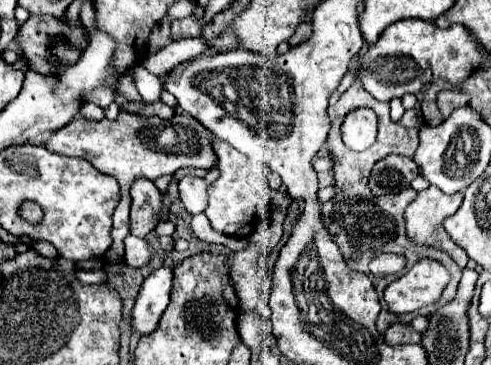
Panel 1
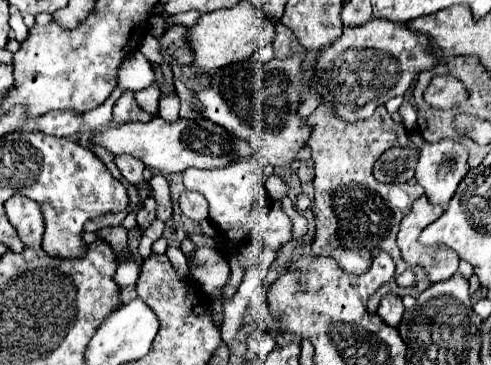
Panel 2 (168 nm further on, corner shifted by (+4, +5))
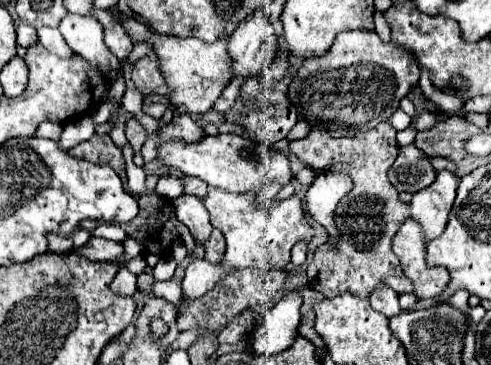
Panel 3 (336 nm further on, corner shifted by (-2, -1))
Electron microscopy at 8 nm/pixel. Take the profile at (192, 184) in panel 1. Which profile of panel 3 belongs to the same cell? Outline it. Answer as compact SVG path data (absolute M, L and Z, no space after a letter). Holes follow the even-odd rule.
M181 196L181 198L173 200L173 206L177 212L177 220L189 228L193 240L197 244L205 246L213 226L209 222L209 212L203 206L203 202L193 196Z

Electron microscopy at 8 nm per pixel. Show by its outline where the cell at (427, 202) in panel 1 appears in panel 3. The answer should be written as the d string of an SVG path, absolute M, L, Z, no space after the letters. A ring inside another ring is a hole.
M407 220L393 236L391 248L401 262L403 274L413 284L417 298L433 298L449 284L449 272L445 268L429 268L425 262L423 232L417 222Z

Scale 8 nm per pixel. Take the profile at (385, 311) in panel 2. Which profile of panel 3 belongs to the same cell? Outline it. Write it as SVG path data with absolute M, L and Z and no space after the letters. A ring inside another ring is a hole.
M377 286L373 292L371 292L371 308L385 314L385 316L395 316L401 312L399 308L399 296L395 294L395 290L391 290L389 286Z

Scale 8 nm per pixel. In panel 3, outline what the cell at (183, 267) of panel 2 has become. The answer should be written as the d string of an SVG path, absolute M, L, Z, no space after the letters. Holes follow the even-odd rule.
M175 278L163 282L155 282L151 288L156 296L163 297L172 303L175 303L182 296L181 282Z

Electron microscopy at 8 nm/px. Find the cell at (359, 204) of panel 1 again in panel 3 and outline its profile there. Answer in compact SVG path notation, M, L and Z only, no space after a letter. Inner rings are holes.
M389 122L349 138L331 138L325 130L315 128L307 138L289 142L289 146L299 160L307 162L307 166L317 170L345 172L355 184L335 212L335 222L341 232L339 244L335 248L329 244L321 246L307 266L311 286L323 296L351 292L363 300L369 300L369 294L377 284L387 284L397 294L411 292L413 286L407 282L399 260L391 250L391 238L409 218L409 206L397 198L397 190L391 186L387 177L388 170L399 154L395 130L389 126Z

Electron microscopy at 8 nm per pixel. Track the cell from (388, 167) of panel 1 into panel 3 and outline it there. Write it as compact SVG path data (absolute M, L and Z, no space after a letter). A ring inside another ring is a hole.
M413 144L401 146L395 164L389 170L389 180L397 192L419 192L435 180L435 168L431 166L429 156L425 156Z

